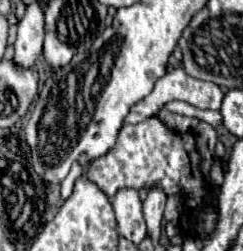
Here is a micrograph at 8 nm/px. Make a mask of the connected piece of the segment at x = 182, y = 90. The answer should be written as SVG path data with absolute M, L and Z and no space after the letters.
M183 68L167 72L157 80L153 92L133 106L133 112L125 118L125 124L137 124L155 116L167 102L183 100L201 110L219 110L223 104L223 90L217 84L191 78Z

